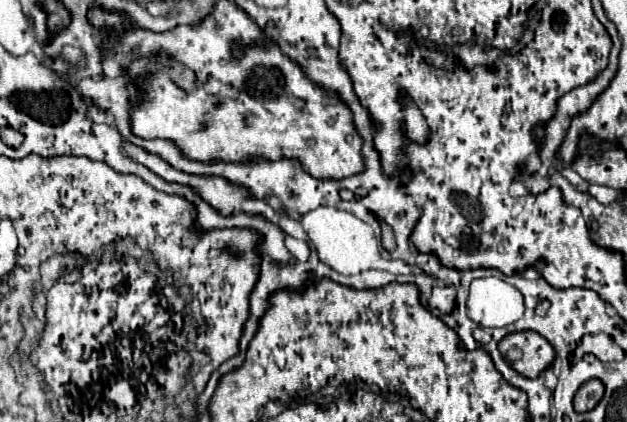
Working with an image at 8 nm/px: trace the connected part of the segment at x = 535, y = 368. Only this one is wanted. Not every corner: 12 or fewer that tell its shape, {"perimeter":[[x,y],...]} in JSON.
{"perimeter":[[513,332],[499,342],[507,356],[523,352],[511,366],[537,378],[555,360],[553,346],[537,332]]}

